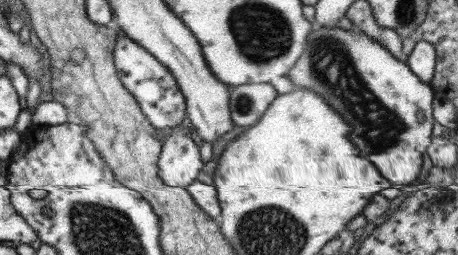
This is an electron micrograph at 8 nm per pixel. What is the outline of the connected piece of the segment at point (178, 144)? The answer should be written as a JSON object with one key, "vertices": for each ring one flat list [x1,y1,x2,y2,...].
{"vertices":[[178,125,163,142,158,173,166,186,189,189,204,167,199,145,192,140,192,132,192,129]]}

